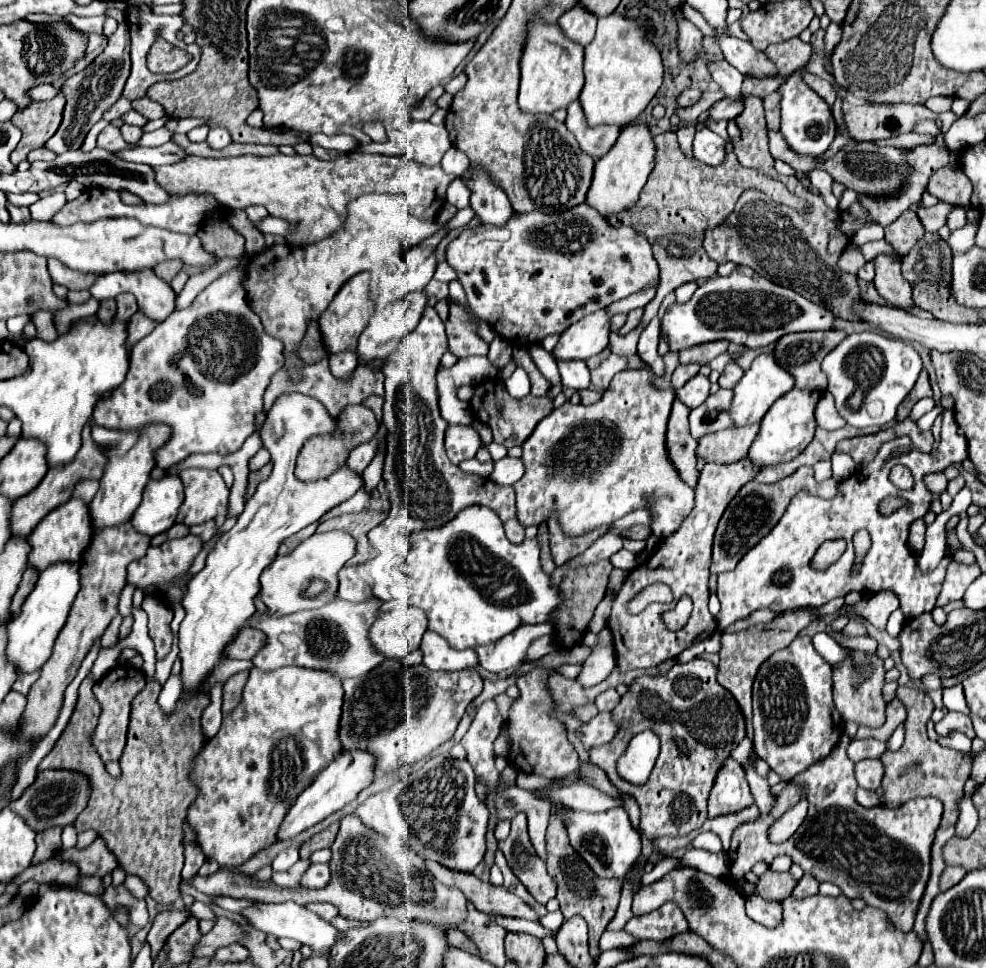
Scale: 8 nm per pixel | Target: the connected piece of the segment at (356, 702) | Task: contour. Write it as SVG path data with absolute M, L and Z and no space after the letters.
M385 660L381 666L365 674L365 678L343 680L343 690L345 702L339 730L341 748L373 750L373 754L377 754L377 770L393 772L403 764L415 764L427 758L429 752L433 752L453 736L467 706L481 694L483 678L475 668L465 668L457 672L429 672L421 664L403 668L397 660Z

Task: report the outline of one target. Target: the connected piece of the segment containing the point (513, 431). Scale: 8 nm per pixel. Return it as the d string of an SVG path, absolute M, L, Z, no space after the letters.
M487 380L475 386L473 398L471 398L471 408L477 414L477 420L487 424L493 430L493 440L497 444L503 444L505 448L513 446L523 446L523 442L533 434L535 426L553 412L553 400L551 398L539 398L539 396L525 396L521 400L515 400L509 396L505 390L503 380Z

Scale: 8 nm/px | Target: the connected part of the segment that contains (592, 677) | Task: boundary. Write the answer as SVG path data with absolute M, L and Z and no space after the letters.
M587 632L581 640L587 648L591 648L589 658L583 662L581 676L577 678L583 686L595 686L601 684L615 668L615 650L613 646L601 646L597 634Z

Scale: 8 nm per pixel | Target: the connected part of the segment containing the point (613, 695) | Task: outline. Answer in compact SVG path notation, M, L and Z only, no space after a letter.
M610 689L602 692L595 700L595 705L599 712L612 711L620 702L621 696L616 689Z

